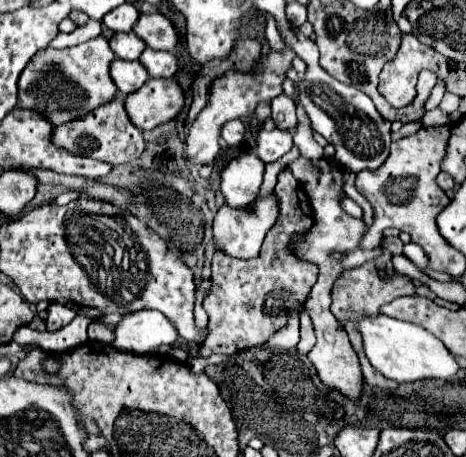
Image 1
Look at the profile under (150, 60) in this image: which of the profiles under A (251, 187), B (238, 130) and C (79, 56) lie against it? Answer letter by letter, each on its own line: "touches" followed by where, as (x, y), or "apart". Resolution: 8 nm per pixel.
A: apart
B: apart
C: apart

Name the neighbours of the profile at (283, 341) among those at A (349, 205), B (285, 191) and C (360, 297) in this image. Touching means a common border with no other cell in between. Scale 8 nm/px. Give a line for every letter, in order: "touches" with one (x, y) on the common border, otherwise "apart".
A: apart
B: touches (275, 333)
C: apart

